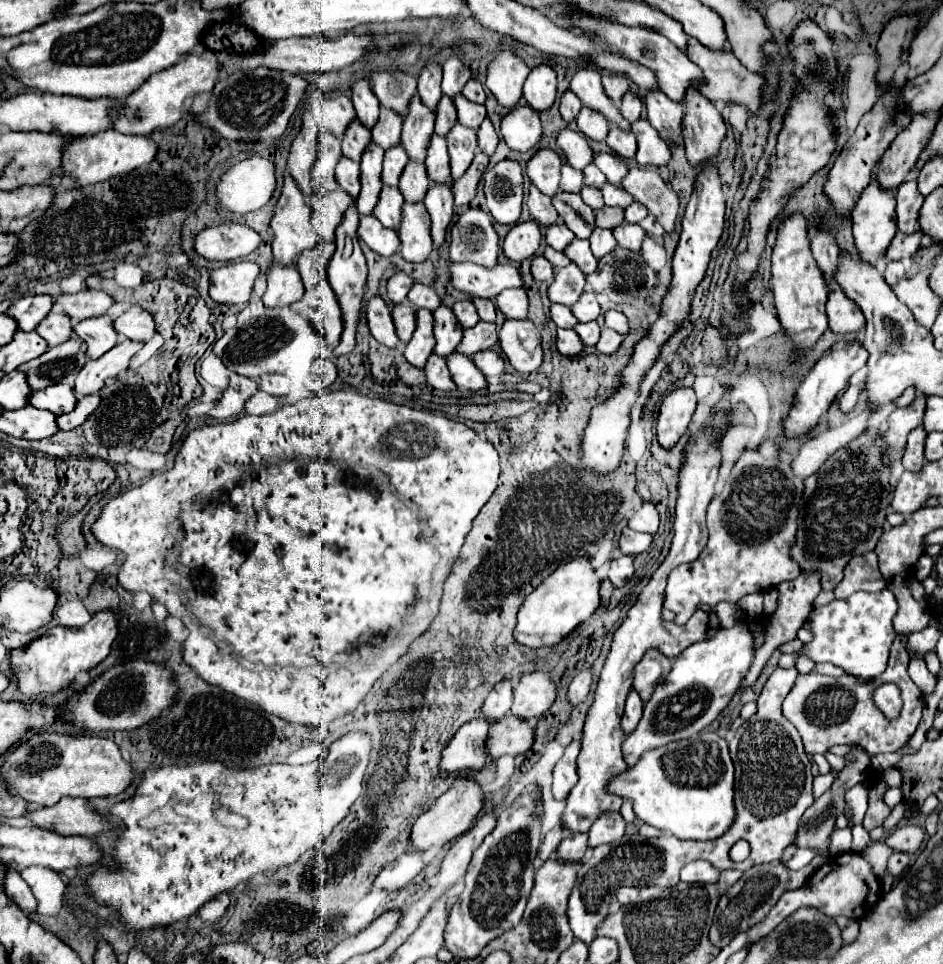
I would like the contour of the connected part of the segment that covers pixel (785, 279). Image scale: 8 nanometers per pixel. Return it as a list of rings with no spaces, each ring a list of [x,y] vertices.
[[[796,211],[790,217],[786,217],[784,223],[778,227],[776,245],[772,251],[772,293],[776,299],[778,319],[784,327],[784,331],[802,349],[812,347],[828,327],[828,319],[826,319],[826,311],[824,311],[828,287],[826,287],[824,279],[826,277],[820,271],[820,267],[810,251],[808,221],[802,215],[802,211]]]

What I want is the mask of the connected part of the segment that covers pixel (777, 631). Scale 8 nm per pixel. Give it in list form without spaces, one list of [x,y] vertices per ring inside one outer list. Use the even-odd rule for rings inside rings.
[[[808,571],[808,573],[802,573],[800,577],[792,579],[792,581],[784,581],[778,585],[778,609],[772,617],[768,617],[768,625],[764,627],[764,643],[756,649],[756,655],[754,655],[754,663],[746,675],[746,679],[742,681],[742,689],[746,687],[752,687],[758,679],[758,675],[762,673],[766,661],[770,659],[770,655],[784,643],[790,643],[794,637],[796,637],[796,631],[802,627],[804,623],[804,617],[812,611],[812,601],[816,599],[816,595],[822,591],[822,583],[820,583],[820,573],[818,571]]]

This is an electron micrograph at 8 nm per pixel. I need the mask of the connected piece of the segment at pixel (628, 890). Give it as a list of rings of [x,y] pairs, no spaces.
[[[624,886],[617,890],[616,897],[623,905],[636,905],[639,902],[640,890],[640,887]]]

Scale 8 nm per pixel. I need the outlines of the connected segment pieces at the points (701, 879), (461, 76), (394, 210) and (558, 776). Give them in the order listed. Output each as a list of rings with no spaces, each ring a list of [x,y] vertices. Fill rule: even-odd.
[[[692,861],[682,869],[684,883],[716,883],[720,879],[720,871],[714,869],[708,861]]]
[[[450,57],[444,63],[444,77],[442,77],[442,93],[448,95],[450,99],[454,99],[458,93],[462,93],[464,85],[468,83],[468,79],[472,77],[470,69],[458,59],[458,57]]]
[[[384,185],[382,193],[380,193],[380,205],[376,205],[376,219],[388,227],[388,229],[398,229],[400,221],[402,221],[402,205],[404,205],[404,197],[398,189],[388,189]]]
[[[570,743],[564,751],[564,757],[554,767],[554,783],[552,783],[552,795],[556,801],[564,801],[568,797],[568,791],[576,785],[576,759],[580,753],[580,743]]]

